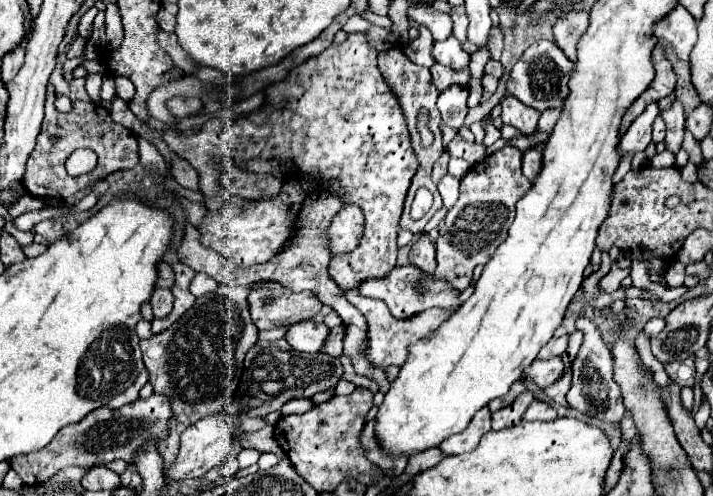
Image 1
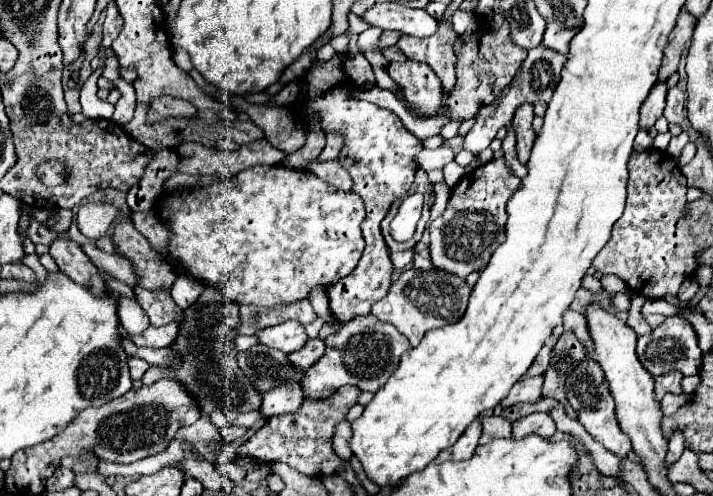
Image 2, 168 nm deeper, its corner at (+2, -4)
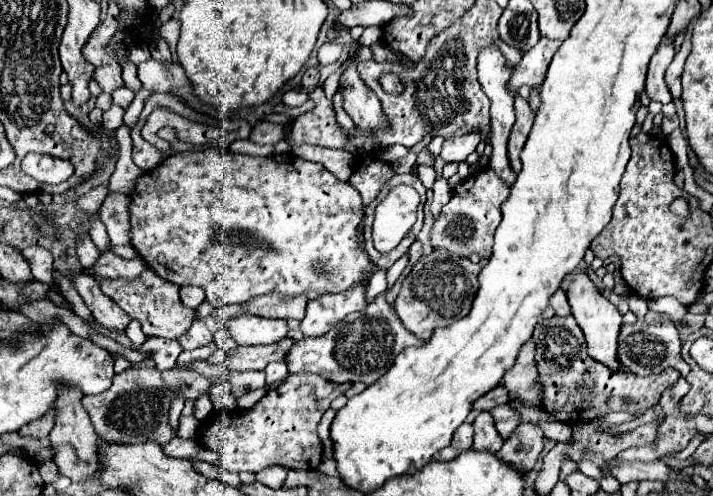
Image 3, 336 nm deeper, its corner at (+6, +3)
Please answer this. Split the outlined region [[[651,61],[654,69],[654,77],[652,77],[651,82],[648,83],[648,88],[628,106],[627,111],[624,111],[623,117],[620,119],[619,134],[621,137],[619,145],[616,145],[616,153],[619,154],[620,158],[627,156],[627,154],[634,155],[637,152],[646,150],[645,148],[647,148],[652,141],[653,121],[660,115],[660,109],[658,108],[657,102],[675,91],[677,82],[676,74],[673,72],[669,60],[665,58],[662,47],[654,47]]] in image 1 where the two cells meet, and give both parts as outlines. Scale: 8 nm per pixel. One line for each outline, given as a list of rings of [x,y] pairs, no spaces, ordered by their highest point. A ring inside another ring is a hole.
[[[654,47],[651,61],[654,69],[654,77],[652,77],[651,82],[648,83],[648,88],[628,106],[627,111],[624,111],[619,126],[619,134],[621,136],[627,133],[629,126],[638,118],[643,110],[646,110],[647,106],[652,105],[652,103],[657,103],[675,91],[677,82],[676,74],[673,72],[669,60],[665,58],[662,47]]]
[[[652,103],[633,121],[627,133],[620,137],[619,145],[616,145],[616,153],[620,158],[646,150],[652,141],[652,125],[660,115],[659,110],[657,103]]]

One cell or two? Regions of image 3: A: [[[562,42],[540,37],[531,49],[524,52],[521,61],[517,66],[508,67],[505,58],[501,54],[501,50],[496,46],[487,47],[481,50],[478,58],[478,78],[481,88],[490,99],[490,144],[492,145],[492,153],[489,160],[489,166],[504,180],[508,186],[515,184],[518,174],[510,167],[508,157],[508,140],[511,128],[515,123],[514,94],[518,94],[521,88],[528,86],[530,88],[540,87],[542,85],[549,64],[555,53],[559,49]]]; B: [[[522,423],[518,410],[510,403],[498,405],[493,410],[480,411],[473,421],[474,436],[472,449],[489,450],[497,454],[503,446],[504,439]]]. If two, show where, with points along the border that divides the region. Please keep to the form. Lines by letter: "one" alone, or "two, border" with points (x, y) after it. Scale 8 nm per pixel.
A: two, border (512, 67), (510, 77), (505, 86), (513, 94)
B: two, border (487, 412), (492, 416), (496, 430), (503, 440)

